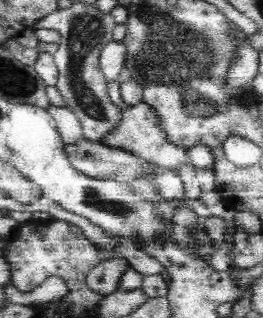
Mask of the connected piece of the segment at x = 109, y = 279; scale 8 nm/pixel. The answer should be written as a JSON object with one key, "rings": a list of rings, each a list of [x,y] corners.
{"rings":[[[109,258],[97,263],[92,271],[89,271],[85,283],[94,292],[109,292],[112,294],[119,287],[119,281],[131,270],[125,258]]]}

